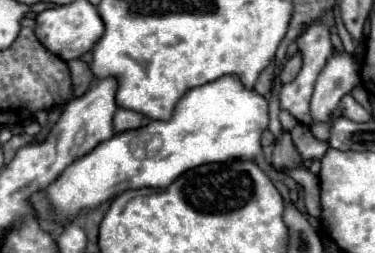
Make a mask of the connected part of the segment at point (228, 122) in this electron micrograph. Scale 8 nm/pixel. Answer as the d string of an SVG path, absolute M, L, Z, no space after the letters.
M226 74L214 82L188 90L180 102L176 104L170 120L154 120L148 126L138 130L126 130L126 134L114 134L110 140L100 142L92 152L74 160L60 176L54 180L46 194L48 200L54 204L54 218L58 222L74 220L80 216L82 210L90 210L108 198L134 188L166 188L170 186L182 172L202 166L206 162L228 162L230 158L242 158L262 164L262 146L260 134L268 128L268 100L260 96L256 90L246 88L238 76Z

